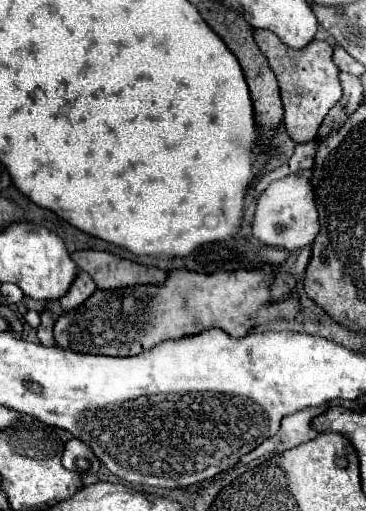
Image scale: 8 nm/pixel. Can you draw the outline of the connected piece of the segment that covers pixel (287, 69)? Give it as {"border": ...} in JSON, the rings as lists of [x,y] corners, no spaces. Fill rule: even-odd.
{"border":[[[253,30],[253,38],[255,38],[259,50],[267,56],[267,62],[277,76],[281,100],[283,100],[283,108],[285,108],[283,122],[287,126],[289,136],[299,144],[313,140],[317,136],[317,130],[319,130],[323,118],[341,98],[339,68],[331,60],[333,48],[323,40],[313,40],[305,48],[293,50],[293,48],[285,46],[269,30]]]}

